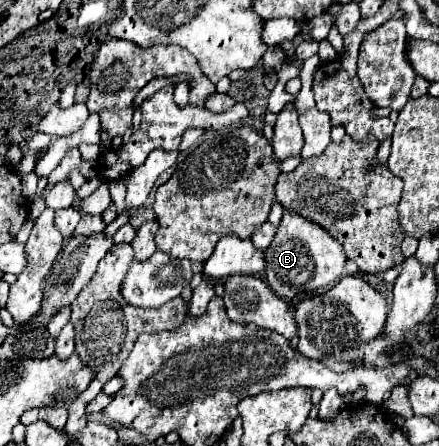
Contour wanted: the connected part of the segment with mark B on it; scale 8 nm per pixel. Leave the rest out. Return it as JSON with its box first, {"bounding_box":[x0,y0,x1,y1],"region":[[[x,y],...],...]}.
{"bounding_box":[266,209,346,301],"region":[[[286,209],[278,225],[276,237],[266,249],[266,281],[278,297],[290,301],[302,293],[328,291],[340,281],[344,263],[346,253],[338,239],[330,237],[324,227],[318,227],[318,223]]]}

